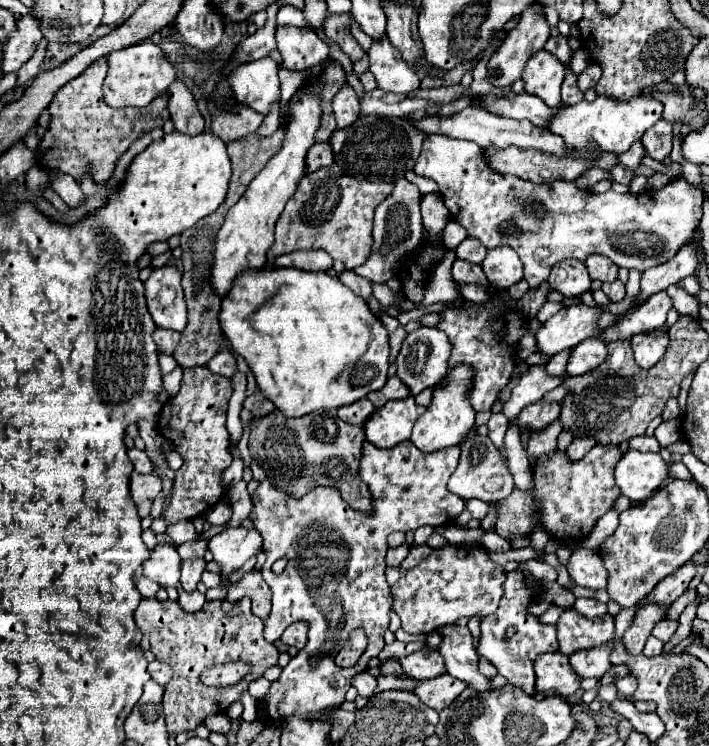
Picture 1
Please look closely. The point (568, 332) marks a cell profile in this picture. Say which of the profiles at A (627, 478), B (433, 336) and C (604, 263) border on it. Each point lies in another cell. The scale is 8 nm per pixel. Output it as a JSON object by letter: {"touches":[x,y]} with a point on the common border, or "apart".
{"A":"apart","B":"apart","C":"apart"}

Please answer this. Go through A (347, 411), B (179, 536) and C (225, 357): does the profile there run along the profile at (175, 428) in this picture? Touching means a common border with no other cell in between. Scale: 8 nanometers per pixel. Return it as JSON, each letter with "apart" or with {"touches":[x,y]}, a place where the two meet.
{"A":"apart","B":{"touches":[179,521]},"C":{"touches":[217,373]}}

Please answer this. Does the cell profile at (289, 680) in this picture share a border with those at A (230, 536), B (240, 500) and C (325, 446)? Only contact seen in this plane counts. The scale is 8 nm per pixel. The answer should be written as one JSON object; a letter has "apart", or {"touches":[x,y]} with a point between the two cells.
{"A":{"touches":[260,537]},"B":{"touches":[252,506]},"C":{"touches":[336,488]}}

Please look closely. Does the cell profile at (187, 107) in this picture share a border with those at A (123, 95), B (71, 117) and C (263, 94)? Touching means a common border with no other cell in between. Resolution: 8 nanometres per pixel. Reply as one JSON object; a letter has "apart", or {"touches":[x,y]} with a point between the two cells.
{"A":{"touches":[170,85]},"B":{"touches":[166,106]},"C":"apart"}

